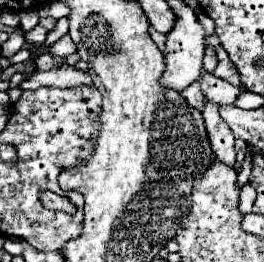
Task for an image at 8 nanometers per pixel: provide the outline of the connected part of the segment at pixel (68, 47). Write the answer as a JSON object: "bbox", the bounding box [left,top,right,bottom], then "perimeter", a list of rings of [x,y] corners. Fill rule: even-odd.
{"bbox":[50,34,76,58],"perimeter":[[[68,34],[62,36],[56,44],[50,46],[50,54],[52,54],[52,56],[58,56],[58,58],[66,58],[66,56],[70,56],[70,54],[74,54],[74,52],[76,52],[76,46],[74,46],[74,42],[70,40]]]}

